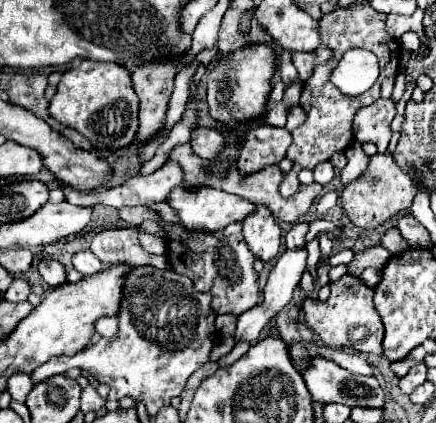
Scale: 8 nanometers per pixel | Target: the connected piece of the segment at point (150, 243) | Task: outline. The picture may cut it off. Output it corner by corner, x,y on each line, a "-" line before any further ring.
137,229
137,233
139,233
139,243
141,243
141,247
143,247
147,253
155,253
155,255
165,255
165,253
167,253
165,241
163,241
159,235
147,233
147,231
143,231
143,229

